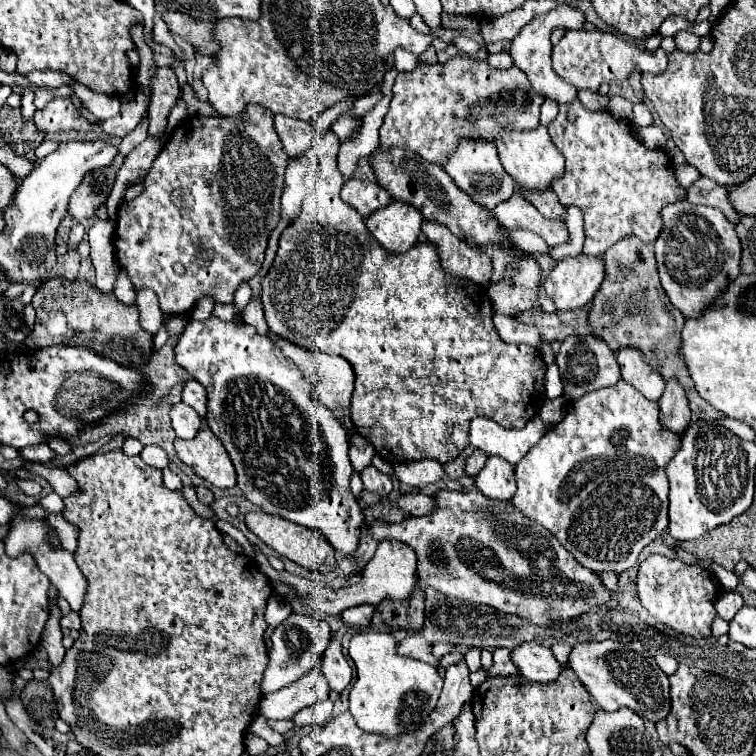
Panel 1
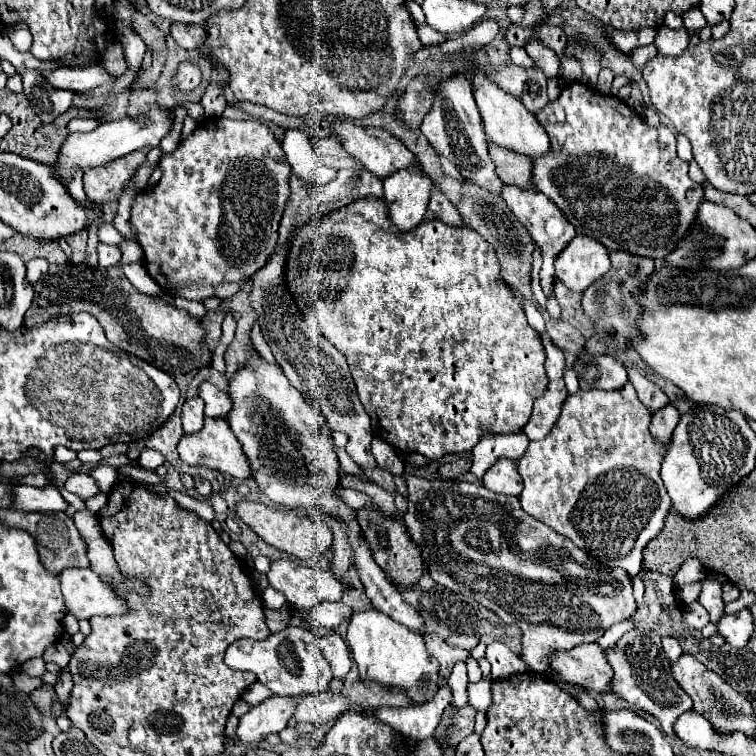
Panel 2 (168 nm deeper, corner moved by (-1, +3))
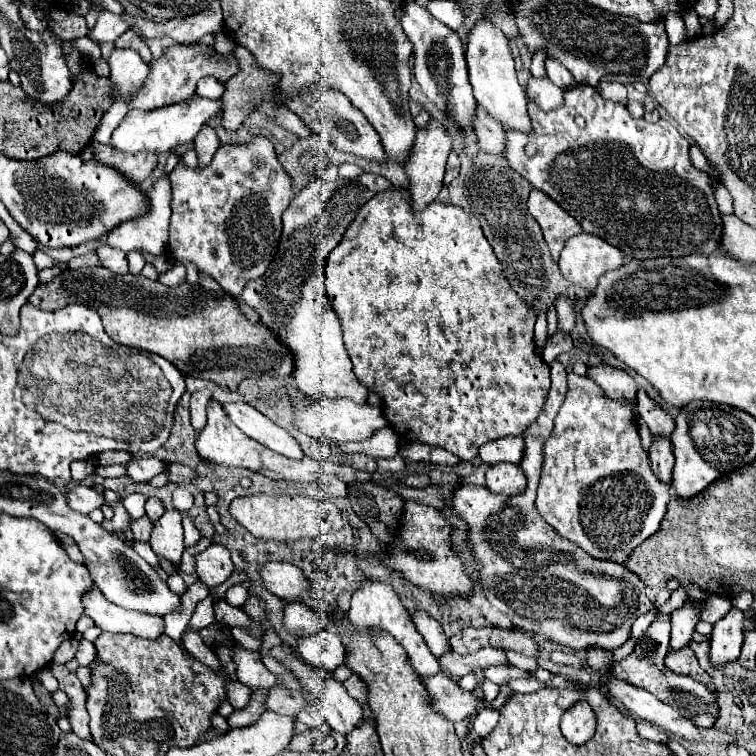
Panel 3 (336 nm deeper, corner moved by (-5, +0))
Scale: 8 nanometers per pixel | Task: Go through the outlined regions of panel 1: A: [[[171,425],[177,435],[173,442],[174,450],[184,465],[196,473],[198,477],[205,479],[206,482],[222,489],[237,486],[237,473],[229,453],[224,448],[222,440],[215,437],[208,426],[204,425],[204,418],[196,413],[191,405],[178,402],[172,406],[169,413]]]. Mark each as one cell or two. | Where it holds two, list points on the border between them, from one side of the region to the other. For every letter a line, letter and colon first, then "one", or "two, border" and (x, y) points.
A: two, border (204, 425), (192, 438), (177, 438)

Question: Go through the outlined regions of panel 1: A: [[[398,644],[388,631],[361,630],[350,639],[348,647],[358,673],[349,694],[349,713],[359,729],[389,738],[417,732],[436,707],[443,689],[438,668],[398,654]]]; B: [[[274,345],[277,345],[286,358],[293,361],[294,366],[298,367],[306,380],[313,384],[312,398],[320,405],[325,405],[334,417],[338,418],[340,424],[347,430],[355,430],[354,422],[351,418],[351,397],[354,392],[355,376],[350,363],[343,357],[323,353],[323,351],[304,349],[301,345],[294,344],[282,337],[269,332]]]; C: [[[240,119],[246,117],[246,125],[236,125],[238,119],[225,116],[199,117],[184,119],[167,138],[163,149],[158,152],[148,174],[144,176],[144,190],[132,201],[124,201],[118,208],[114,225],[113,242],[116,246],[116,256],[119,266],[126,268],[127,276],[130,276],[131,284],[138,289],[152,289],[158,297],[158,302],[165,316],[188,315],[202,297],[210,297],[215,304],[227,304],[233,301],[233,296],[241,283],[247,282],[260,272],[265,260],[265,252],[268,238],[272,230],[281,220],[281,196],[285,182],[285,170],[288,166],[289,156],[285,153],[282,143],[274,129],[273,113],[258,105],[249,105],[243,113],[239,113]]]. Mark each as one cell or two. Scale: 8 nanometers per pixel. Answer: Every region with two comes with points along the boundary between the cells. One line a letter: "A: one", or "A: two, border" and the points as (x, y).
A: one
B: one
C: one

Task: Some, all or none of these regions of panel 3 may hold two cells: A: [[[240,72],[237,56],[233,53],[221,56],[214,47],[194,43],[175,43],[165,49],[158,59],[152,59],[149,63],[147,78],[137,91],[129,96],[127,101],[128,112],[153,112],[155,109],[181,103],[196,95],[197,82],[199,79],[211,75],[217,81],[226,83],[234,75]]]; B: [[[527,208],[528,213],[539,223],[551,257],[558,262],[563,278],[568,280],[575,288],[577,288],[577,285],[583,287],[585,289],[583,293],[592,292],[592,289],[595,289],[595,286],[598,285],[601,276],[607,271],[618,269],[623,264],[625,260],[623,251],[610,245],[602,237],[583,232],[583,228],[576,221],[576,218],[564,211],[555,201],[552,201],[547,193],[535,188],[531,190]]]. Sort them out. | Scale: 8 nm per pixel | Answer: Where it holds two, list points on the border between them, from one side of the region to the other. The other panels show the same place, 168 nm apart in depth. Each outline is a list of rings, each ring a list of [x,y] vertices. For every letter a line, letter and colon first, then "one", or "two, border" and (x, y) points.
A: one
B: two, border (582, 232), (574, 234), (564, 243), (560, 250), (558, 261)

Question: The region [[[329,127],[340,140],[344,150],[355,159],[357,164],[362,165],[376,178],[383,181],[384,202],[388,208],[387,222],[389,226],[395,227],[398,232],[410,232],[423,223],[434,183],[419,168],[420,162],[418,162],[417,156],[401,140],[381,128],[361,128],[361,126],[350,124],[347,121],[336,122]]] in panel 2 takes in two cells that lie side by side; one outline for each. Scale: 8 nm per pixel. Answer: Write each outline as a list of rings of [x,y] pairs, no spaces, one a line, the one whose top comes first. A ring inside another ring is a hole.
[[[347,121],[336,122],[329,127],[340,140],[344,150],[355,159],[357,164],[365,167],[376,178],[385,180],[388,175],[395,174],[395,172],[419,168],[420,162],[418,162],[417,156],[401,140],[381,128],[361,128],[361,126],[350,124]]]
[[[421,168],[395,172],[382,181],[389,226],[398,232],[414,231],[424,222],[434,183]]]

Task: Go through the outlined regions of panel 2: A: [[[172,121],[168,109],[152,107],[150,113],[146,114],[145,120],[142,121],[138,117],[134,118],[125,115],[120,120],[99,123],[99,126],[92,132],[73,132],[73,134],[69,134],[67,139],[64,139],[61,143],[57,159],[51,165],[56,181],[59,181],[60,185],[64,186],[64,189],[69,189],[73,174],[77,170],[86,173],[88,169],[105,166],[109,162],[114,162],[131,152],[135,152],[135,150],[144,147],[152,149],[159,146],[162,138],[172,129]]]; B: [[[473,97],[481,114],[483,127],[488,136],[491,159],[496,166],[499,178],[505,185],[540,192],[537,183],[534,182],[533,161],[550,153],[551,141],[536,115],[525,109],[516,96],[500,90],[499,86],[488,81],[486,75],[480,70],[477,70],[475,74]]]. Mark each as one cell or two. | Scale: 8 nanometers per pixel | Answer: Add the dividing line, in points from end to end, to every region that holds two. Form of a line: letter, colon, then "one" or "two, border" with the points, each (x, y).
A: one
B: two, border (488, 141), (492, 141), (501, 148), (506, 148), (516, 154), (523, 154), (532, 161)

